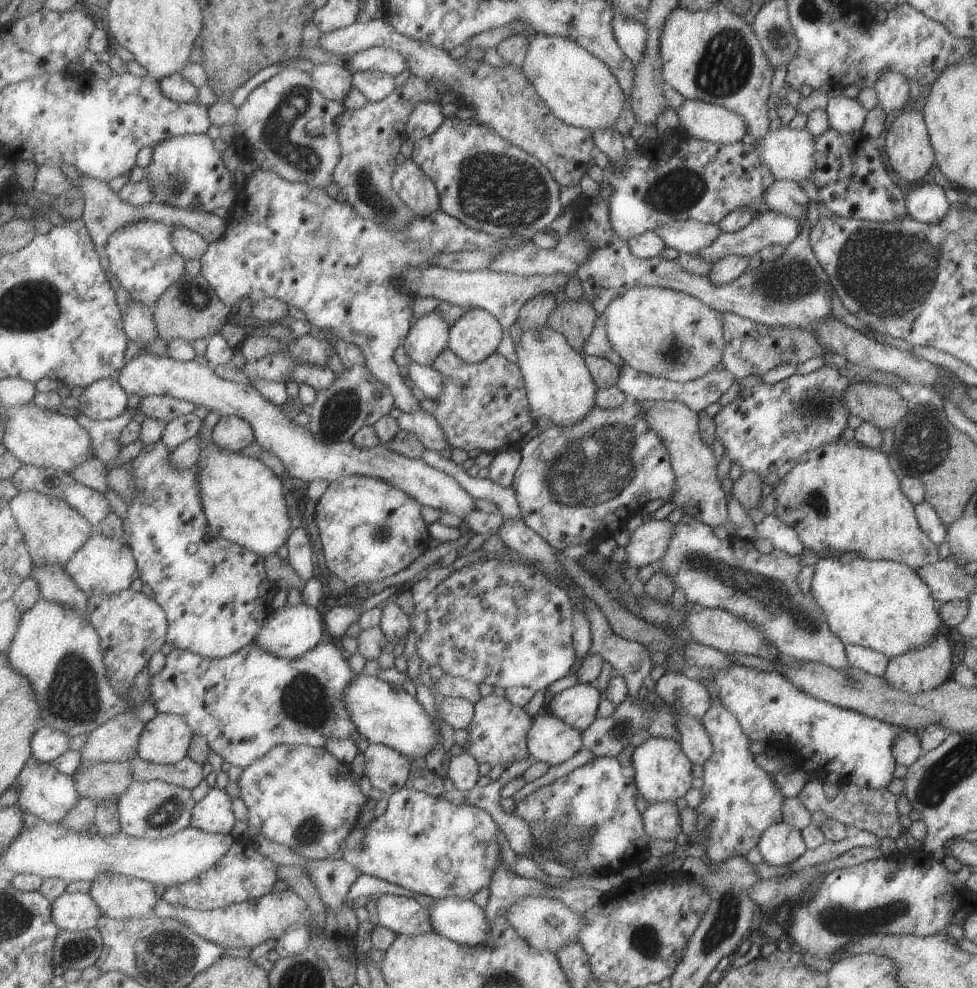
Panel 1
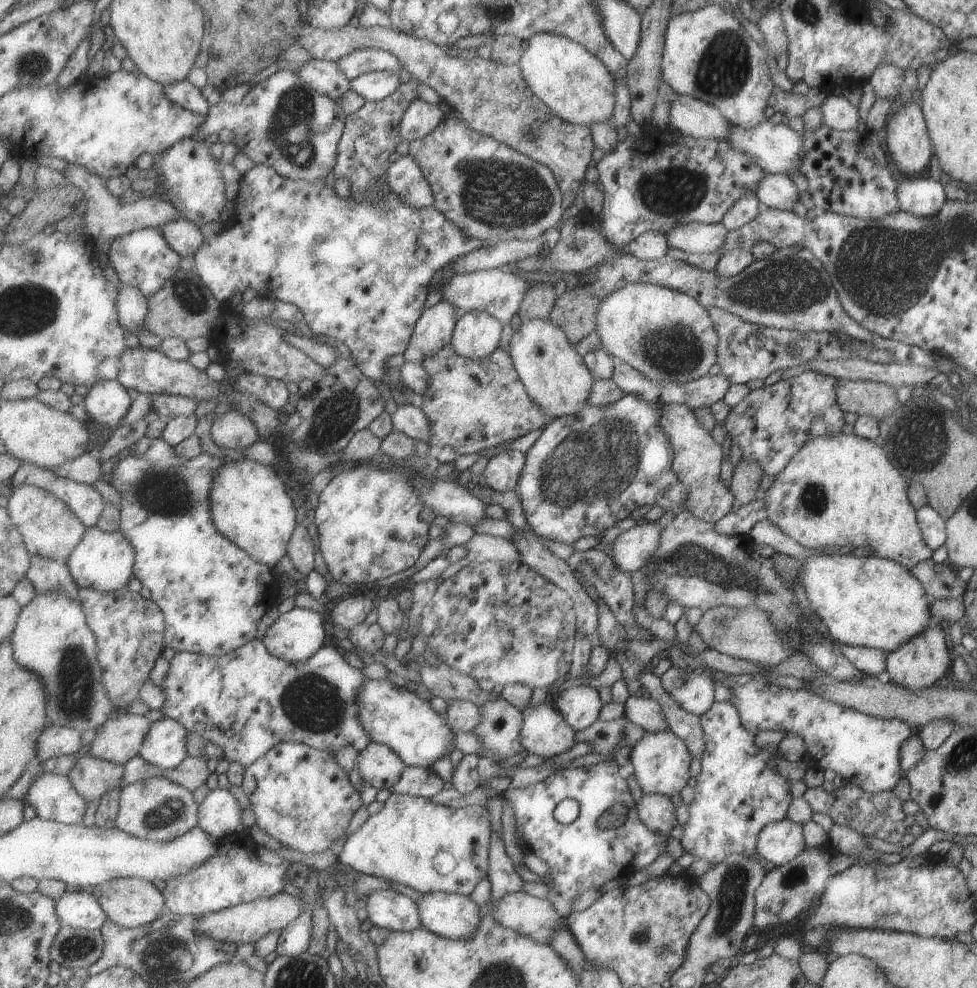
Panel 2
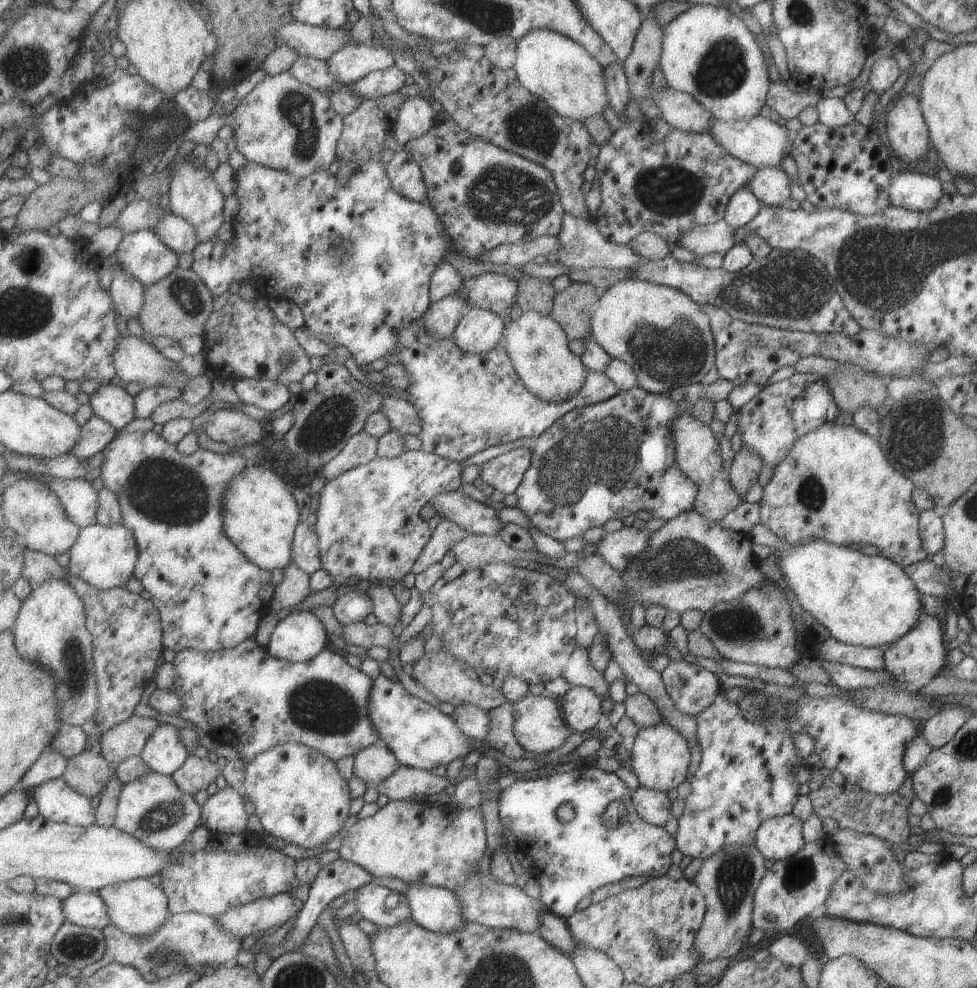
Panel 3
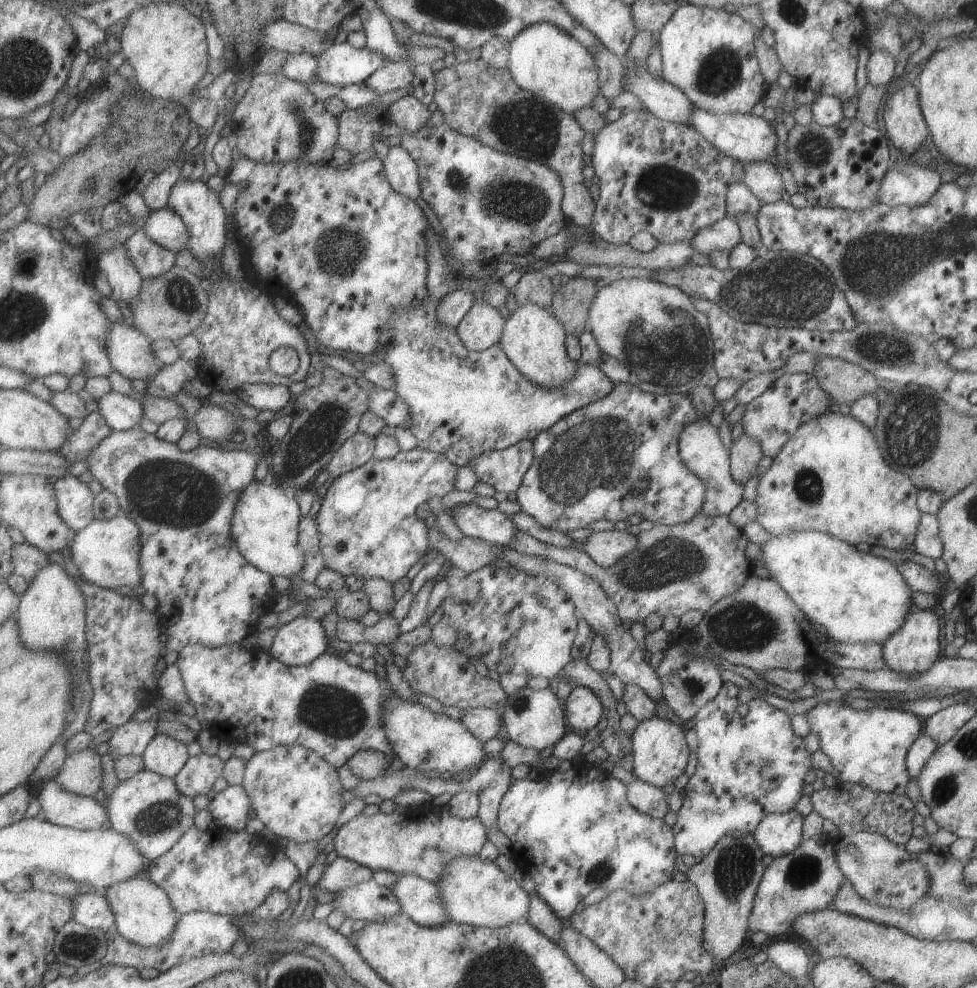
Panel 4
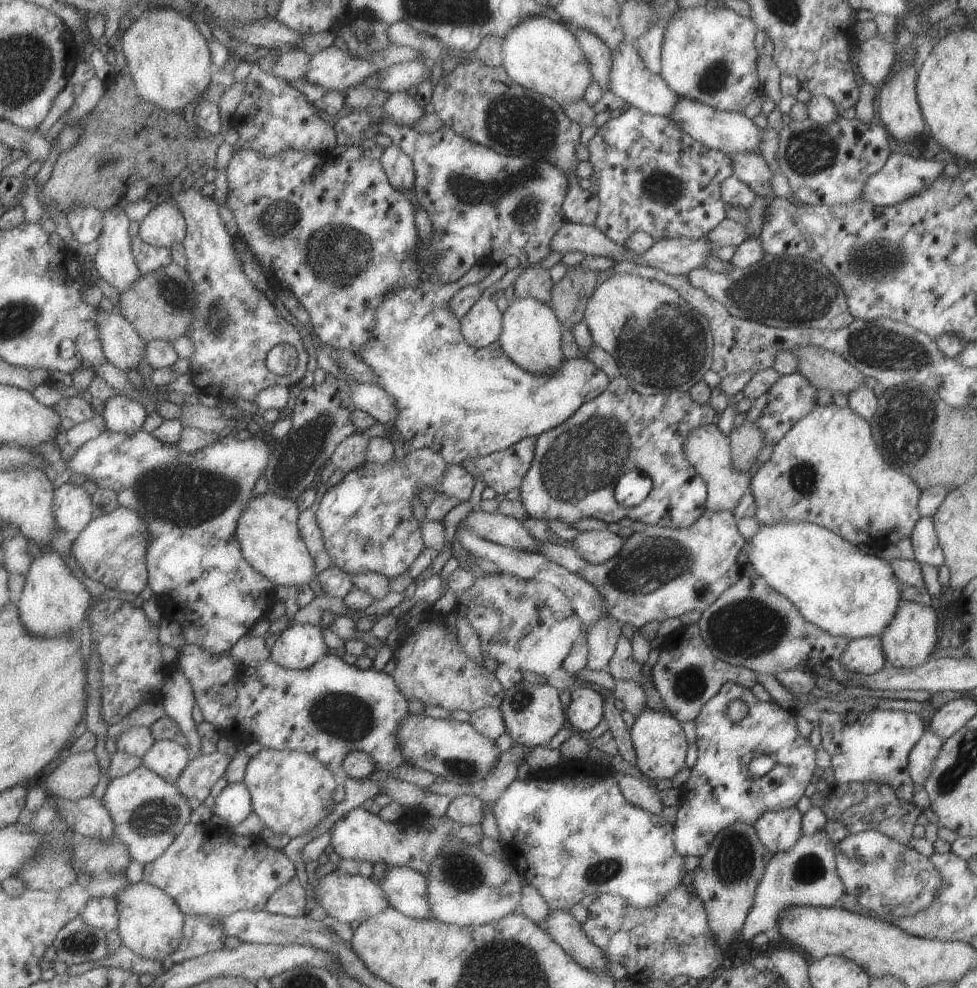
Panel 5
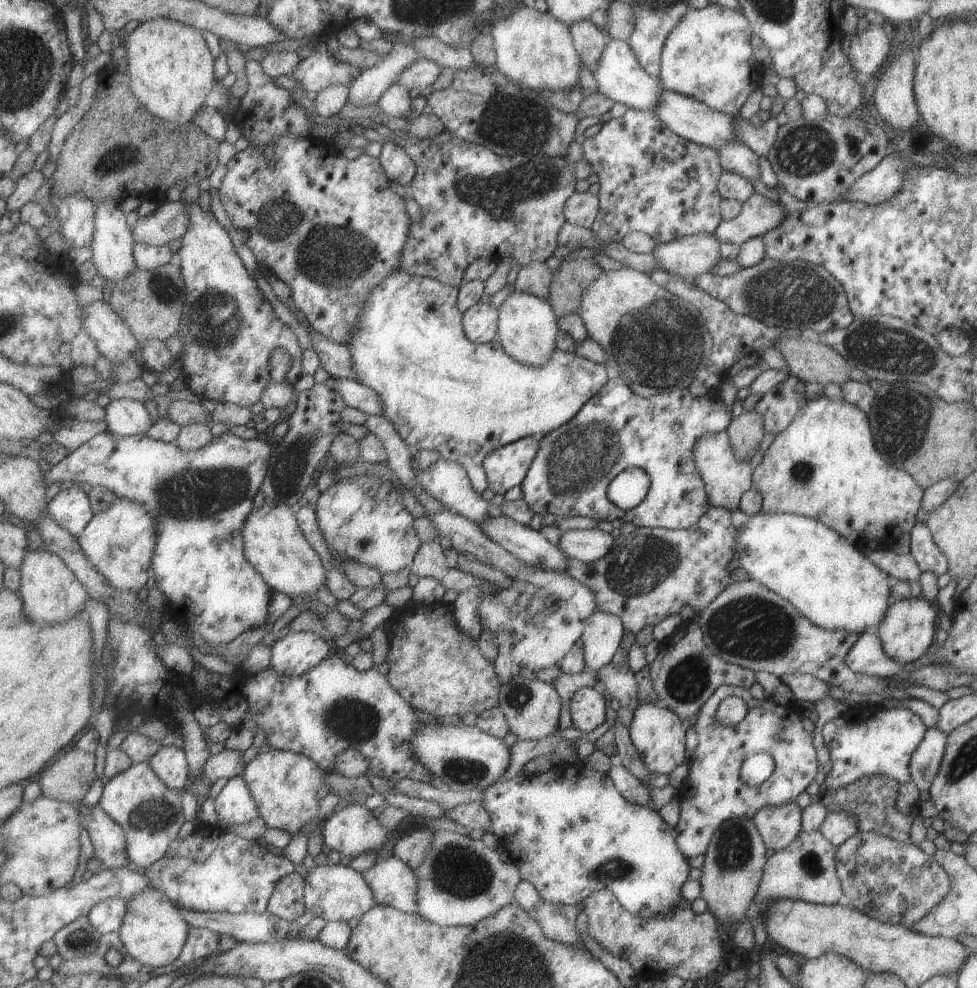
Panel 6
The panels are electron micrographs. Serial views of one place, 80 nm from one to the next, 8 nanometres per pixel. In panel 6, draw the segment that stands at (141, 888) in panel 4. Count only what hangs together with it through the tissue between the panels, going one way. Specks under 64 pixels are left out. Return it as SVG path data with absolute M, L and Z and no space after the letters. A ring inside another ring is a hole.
M149 888L141 894L135 894L135 898L131 898L128 902L129 914L119 934L129 955L139 960L141 964L153 966L153 968L163 968L173 964L184 951L185 944L189 940L189 930L191 930L181 910L166 893L157 888L155 890Z

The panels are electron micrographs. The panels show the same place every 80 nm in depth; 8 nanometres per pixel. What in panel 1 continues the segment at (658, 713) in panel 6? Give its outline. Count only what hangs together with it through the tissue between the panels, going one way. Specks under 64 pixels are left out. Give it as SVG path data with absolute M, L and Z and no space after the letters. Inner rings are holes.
M649 737L645 742L634 748L632 752L631 771L634 773L635 782L642 798L649 803L669 801L673 804L685 796L691 788L691 762L683 754L679 743L673 739Z

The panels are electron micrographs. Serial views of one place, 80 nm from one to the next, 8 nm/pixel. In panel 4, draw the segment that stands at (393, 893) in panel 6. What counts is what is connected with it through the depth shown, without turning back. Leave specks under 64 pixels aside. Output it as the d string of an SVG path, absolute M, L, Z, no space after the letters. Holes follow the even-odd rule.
M401 874L398 877L392 889L401 902L403 913L407 914L417 924L424 926L443 926L443 924L450 923L451 918L447 914L447 908L445 908L445 902L441 898L441 890L437 884L417 876L417 874Z

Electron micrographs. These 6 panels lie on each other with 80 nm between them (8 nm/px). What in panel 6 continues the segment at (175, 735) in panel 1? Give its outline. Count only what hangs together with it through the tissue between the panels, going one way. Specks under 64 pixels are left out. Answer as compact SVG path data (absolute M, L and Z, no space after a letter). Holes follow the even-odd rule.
M163 746L149 764L169 788L183 790L188 785L190 768L184 748Z

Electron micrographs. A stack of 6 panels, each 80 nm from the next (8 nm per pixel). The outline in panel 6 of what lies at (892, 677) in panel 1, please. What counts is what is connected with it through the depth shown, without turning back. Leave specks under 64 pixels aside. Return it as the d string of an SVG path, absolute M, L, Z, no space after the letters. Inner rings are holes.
M903 598L893 602L885 608L885 614L881 622L874 629L882 645L882 650L893 658L897 664L910 664L925 655L931 642L935 642L935 616L937 612L933 609L934 602L926 601L924 598Z

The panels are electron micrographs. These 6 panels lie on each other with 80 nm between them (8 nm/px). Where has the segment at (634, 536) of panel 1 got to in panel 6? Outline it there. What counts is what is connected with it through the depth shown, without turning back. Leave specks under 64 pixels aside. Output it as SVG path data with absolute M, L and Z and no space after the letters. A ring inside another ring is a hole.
M565 530L558 546L573 560L589 563L600 561L613 547L613 536L601 530Z

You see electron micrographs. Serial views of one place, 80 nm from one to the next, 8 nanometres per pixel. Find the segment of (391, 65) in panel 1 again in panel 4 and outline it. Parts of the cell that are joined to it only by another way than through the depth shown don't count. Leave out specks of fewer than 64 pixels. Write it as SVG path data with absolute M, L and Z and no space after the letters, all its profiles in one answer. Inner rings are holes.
M347 42L329 46L317 62L323 83L345 87L366 83L373 74L387 66L390 59L367 46L359 49Z

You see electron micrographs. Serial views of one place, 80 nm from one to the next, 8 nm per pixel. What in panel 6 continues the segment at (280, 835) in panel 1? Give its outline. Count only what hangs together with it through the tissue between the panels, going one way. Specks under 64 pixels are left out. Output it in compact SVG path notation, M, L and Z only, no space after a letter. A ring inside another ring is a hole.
M268 748L248 763L242 776L252 788L266 825L286 831L291 836L299 835L309 820L319 816L321 800L331 793L321 766L308 755L292 751Z

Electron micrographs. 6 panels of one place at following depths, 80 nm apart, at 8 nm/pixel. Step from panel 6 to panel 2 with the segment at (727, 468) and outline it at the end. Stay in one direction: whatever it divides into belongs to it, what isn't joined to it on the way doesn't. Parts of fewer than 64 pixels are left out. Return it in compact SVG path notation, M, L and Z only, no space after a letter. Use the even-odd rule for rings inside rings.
M665 403L660 406L658 416L658 425L663 429L665 436L670 442L673 458L671 461L673 472L677 475L685 489L685 500L681 504L681 509L688 510L695 518L702 521L715 524L720 518L723 518L734 504L734 496L720 479L721 444L716 443L708 432L703 430L697 423L693 411L685 404Z

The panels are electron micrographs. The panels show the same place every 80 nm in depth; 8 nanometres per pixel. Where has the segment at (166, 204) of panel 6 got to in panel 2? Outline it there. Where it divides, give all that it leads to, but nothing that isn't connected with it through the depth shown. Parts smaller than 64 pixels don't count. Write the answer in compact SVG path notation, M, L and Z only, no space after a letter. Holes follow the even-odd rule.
M179 219L162 227L168 243L183 257L195 254L204 243L204 234L197 224L183 219Z

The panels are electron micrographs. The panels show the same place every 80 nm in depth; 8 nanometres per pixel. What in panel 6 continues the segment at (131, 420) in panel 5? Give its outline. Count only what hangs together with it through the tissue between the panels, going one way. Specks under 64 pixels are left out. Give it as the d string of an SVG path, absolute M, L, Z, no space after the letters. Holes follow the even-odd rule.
M112 400L106 408L108 431L123 437L145 434L155 424L145 404L137 400Z

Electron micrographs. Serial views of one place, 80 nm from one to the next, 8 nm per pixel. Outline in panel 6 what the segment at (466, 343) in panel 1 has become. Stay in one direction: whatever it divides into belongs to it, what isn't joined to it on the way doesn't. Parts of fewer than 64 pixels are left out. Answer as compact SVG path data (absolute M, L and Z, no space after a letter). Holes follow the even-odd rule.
M487 299L475 304L464 313L464 330L472 342L480 344L498 341L500 334L500 310Z

